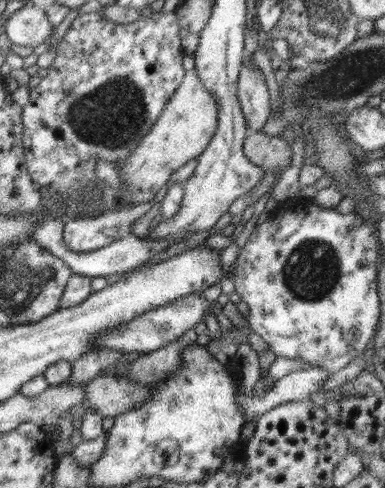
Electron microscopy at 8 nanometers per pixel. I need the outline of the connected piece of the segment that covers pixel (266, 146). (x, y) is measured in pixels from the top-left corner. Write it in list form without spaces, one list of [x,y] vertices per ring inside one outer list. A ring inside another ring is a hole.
[[[250,131],[244,139],[244,154],[251,164],[268,172],[285,170],[291,165],[292,150],[282,136],[270,136],[262,131]]]

